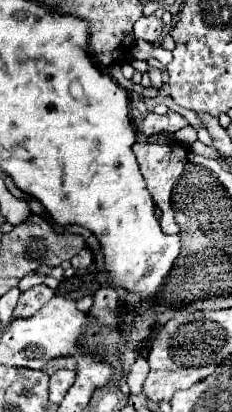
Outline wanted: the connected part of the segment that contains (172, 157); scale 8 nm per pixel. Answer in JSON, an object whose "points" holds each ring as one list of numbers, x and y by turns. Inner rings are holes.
{"points":[[137,141,133,145,133,153,135,153,137,163,141,167,141,175,147,183,147,191,151,193,155,205,161,211,161,219,159,219,161,229,165,233,179,233,181,229,175,223,175,213,171,209,171,193,173,193,173,187,175,187,177,179,183,175,183,167,189,163,189,159,187,159,189,149,179,141,173,141,173,143,139,143]]}

